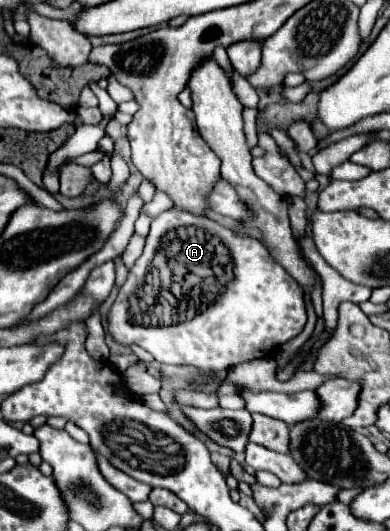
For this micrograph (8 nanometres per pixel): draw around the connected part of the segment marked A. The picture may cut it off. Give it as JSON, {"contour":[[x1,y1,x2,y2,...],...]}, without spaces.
{"contour":[[172,209,172,211,164,211,158,217,154,217,152,227,150,227,150,235,148,235,148,241,146,241,146,247,144,247,144,253,134,263,134,267,128,271,128,279,120,287,120,293,118,293,116,301,112,303,112,307,108,311,106,333,118,345,130,347,134,343,134,345,142,347,158,363,194,365,194,367,204,369,204,371,222,371,222,369,234,367,238,363,246,363,246,361,252,361,252,359,260,359,260,357,272,355,282,343,286,343,286,341,294,339,298,333,302,333,304,325,306,325,306,305,304,305,300,283,296,283,296,279,292,275,288,275,286,269,274,261,270,251,260,241,256,241,252,237,238,237,234,231,222,227,220,223,216,223,216,221,212,221,208,217,198,217,198,215,192,215,188,211]]}

